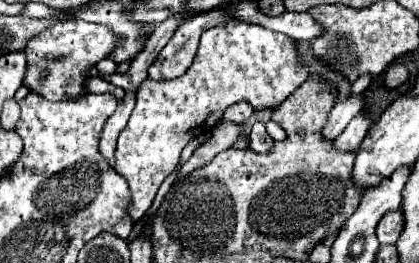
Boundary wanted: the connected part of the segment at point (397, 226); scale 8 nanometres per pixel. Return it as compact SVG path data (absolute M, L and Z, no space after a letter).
M401 209L399 211L389 211L387 215L383 215L383 219L379 221L377 225L377 239L381 245L387 245L387 243L395 243L403 231L403 213Z

